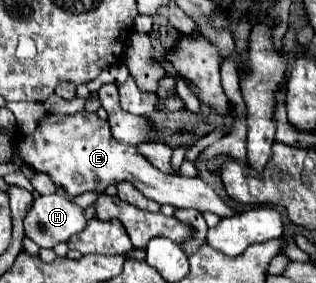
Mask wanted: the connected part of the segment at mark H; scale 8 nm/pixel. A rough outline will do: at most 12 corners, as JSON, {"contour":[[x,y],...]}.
{"contour":[[40,195],[24,217],[38,247],[78,235],[82,207],[66,195]]}

